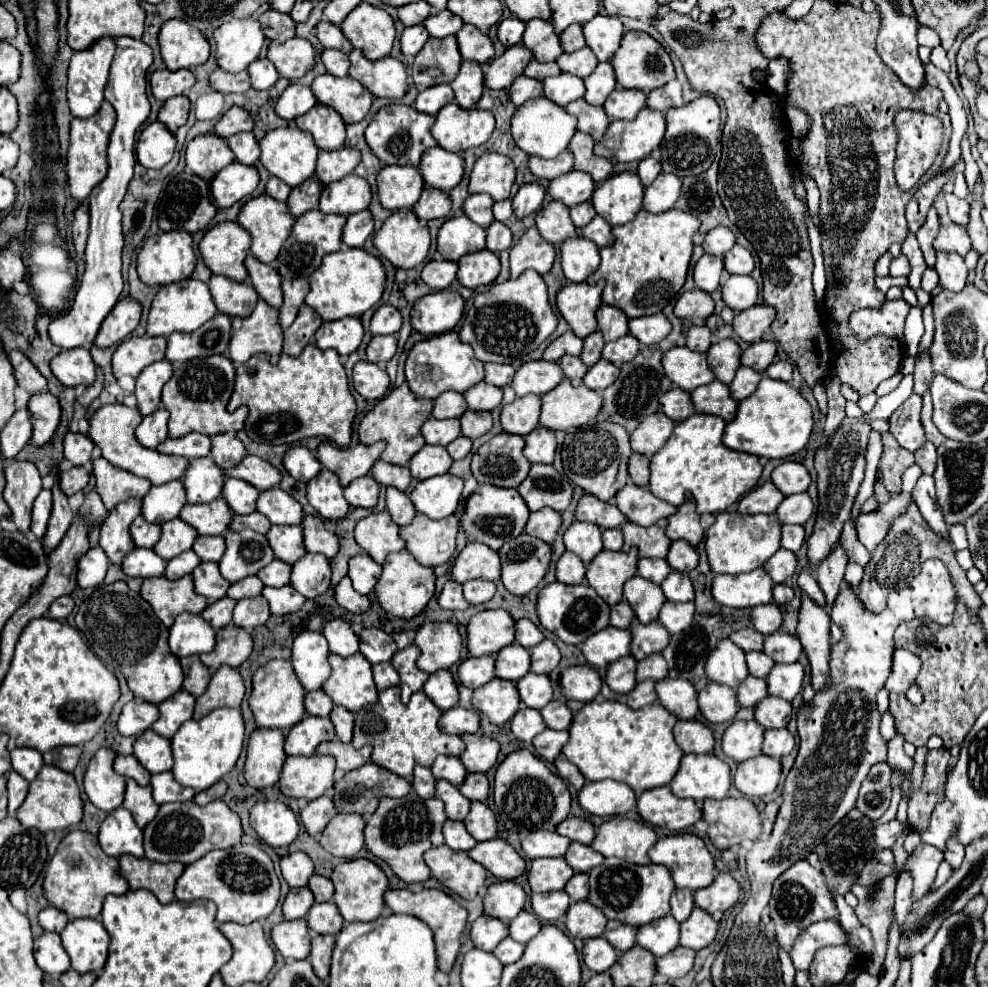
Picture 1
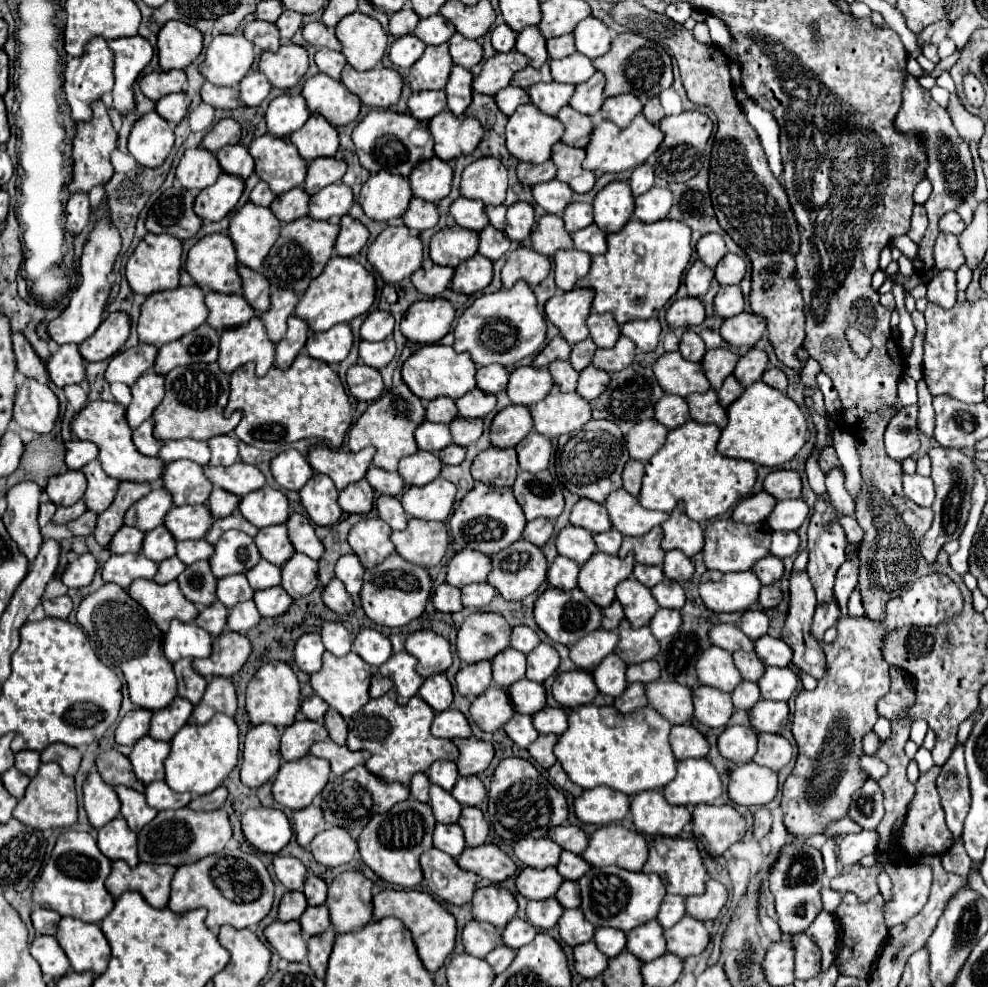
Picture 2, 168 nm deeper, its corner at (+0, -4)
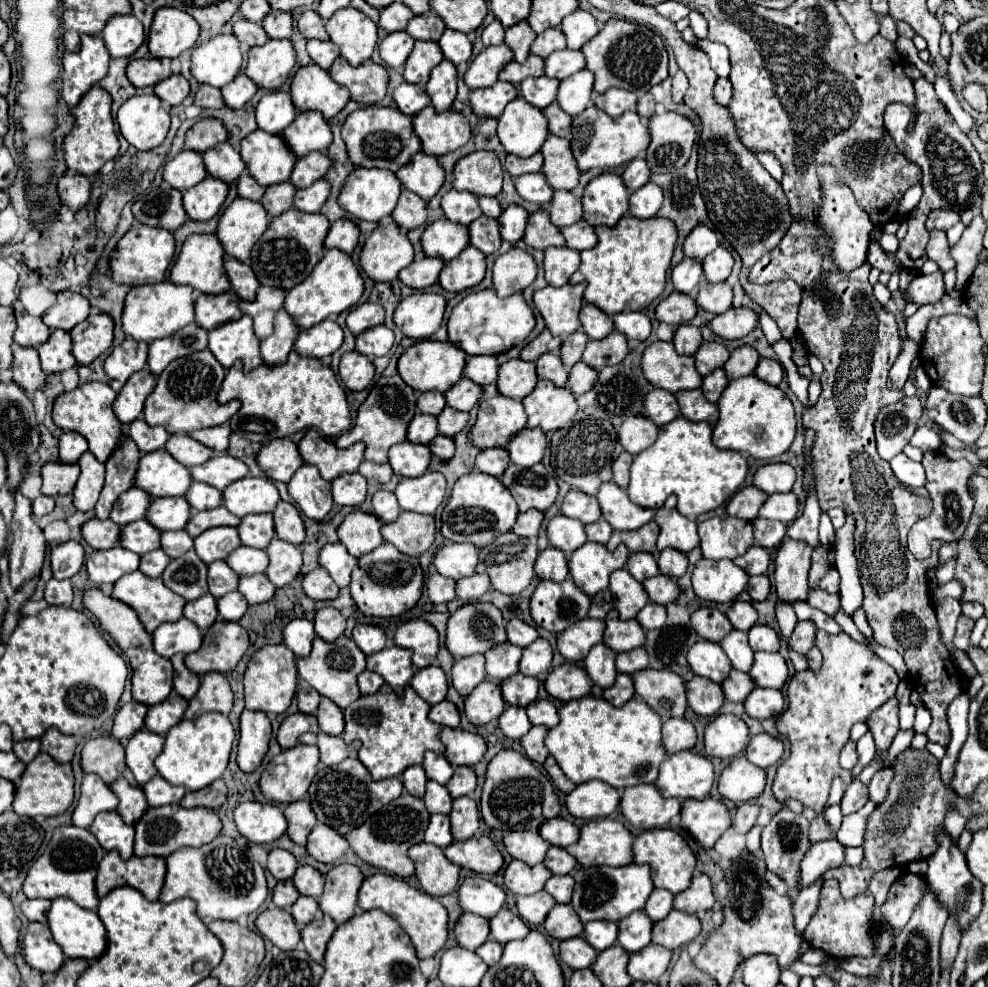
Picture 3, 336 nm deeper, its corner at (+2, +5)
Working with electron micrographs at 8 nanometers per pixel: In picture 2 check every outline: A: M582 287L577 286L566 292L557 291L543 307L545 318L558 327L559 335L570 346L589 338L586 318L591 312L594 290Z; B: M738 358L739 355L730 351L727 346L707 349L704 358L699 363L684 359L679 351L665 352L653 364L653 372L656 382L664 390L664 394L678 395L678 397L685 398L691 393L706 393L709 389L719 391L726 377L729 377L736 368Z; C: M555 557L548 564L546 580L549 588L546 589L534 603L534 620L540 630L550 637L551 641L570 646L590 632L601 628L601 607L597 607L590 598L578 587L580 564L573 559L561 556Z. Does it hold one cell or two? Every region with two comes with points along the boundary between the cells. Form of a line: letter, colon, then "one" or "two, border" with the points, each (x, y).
A: one
B: two, border (701, 362), (702, 372), (711, 388)
C: two, border (577, 586), (568, 590), (562, 590), (557, 587), (549, 588)

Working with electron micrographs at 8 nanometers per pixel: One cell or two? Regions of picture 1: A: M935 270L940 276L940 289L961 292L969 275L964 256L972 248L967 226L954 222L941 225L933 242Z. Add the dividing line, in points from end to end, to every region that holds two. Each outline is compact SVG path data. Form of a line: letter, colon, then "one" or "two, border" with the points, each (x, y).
A: two, border (935, 250), (954, 251), (963, 256)

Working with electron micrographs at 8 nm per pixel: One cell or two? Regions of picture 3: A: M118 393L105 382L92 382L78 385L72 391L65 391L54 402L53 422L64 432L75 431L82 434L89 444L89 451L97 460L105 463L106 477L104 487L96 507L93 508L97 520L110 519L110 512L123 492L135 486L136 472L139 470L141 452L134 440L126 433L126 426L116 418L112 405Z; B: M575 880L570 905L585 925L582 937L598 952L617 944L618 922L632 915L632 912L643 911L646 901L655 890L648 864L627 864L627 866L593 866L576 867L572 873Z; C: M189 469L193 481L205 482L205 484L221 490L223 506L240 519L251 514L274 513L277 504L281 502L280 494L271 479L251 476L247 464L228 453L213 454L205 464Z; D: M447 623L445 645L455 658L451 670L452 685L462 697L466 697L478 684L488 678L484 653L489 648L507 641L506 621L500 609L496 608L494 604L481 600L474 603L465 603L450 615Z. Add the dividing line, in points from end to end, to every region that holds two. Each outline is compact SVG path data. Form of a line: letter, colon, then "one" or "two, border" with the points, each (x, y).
A: two, border (127, 435), (116, 449), (104, 462)
B: two, border (616, 923), (611, 919), (596, 919), (589, 921), (585, 925)
C: two, border (249, 475), (232, 481), (223, 491)
D: two, border (483, 653), (474, 653), (455, 659)

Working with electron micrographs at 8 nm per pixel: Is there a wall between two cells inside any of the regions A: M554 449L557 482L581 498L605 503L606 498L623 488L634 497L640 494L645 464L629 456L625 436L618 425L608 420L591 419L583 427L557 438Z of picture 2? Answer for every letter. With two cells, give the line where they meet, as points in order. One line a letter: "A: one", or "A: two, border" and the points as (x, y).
A: two, border (630, 457), (620, 473), (622, 487)

